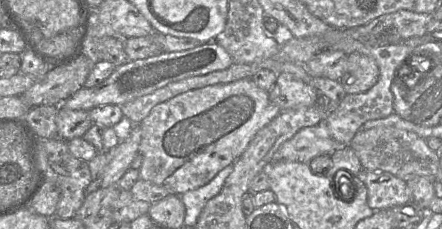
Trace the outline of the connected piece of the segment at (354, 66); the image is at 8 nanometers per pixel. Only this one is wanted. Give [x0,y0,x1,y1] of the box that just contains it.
[339,53,379,94]

